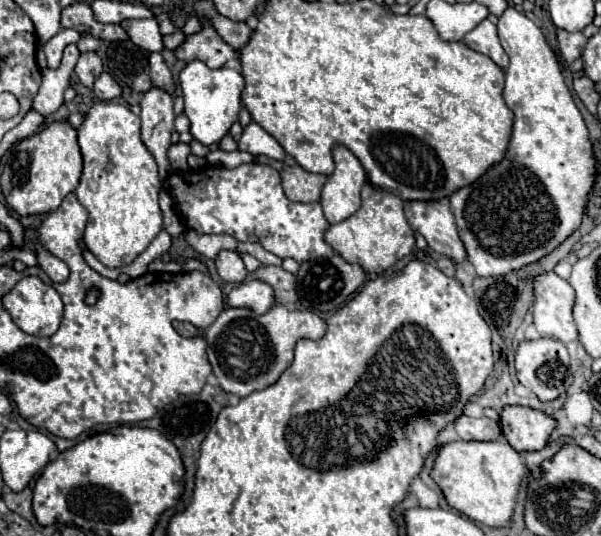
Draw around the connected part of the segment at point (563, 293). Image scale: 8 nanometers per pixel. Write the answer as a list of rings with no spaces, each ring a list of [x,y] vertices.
[[[553,271],[533,277],[533,319],[543,337],[553,337],[563,343],[577,339],[571,315],[573,299],[573,287]]]

